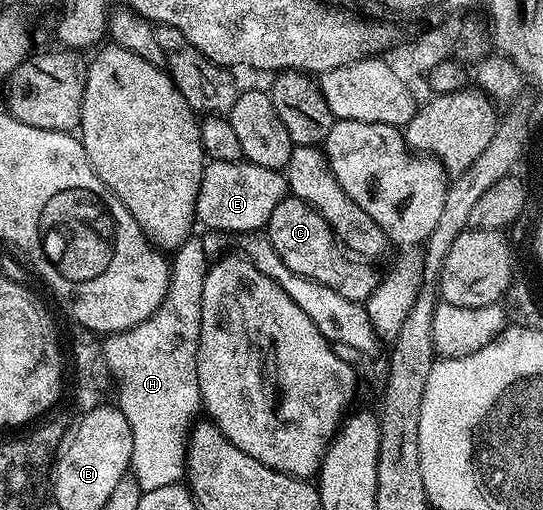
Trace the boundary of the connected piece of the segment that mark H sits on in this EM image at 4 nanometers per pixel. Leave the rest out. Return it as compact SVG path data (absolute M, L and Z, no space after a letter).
M192 235L173 253L168 292L159 307L136 326L107 335L102 342L108 372L118 376L118 386L120 382L118 409L126 416L132 433L130 472L141 491L175 486L186 474L188 440L196 413L202 410L198 344L202 289L209 265L203 237Z

